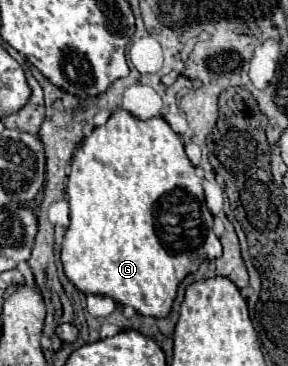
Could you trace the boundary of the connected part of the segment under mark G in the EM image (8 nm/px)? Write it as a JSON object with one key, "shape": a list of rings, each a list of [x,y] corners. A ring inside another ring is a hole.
{"shape":[[[116,109],[110,115],[110,119],[106,121],[106,125],[94,127],[92,133],[84,139],[84,143],[76,149],[76,153],[72,157],[72,167],[70,167],[70,175],[68,175],[68,203],[70,203],[70,225],[66,229],[64,243],[62,243],[62,263],[64,263],[64,271],[66,271],[68,279],[84,293],[110,295],[116,303],[130,305],[142,315],[166,317],[172,309],[172,303],[174,303],[174,297],[178,291],[178,283],[190,271],[196,271],[204,259],[214,259],[214,257],[222,255],[220,241],[212,229],[212,213],[208,211],[206,201],[204,201],[202,179],[196,175],[196,167],[190,163],[190,159],[184,153],[182,137],[178,133],[174,133],[172,127],[168,125],[168,121],[160,115],[152,117],[148,121],[142,121],[124,109]]]}

